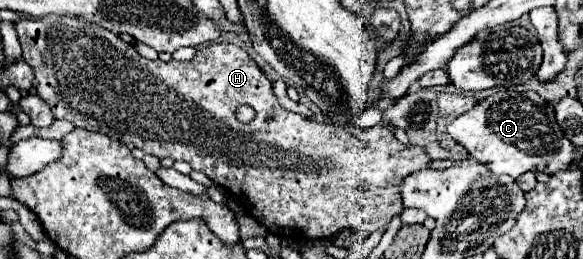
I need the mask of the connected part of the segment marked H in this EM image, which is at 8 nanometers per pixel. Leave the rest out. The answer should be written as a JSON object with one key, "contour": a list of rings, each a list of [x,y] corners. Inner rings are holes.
{"contour":[[[44,16],[38,20],[24,18],[16,24],[24,60],[32,66],[38,80],[38,96],[50,106],[54,118],[68,120],[76,128],[106,134],[140,148],[144,154],[158,158],[184,160],[192,170],[204,172],[214,184],[224,186],[248,200],[248,212],[282,238],[294,242],[328,240],[346,228],[374,232],[404,210],[400,198],[402,180],[418,170],[428,168],[430,158],[420,146],[404,146],[394,136],[394,126],[362,130],[356,126],[318,124],[300,114],[284,110],[272,94],[272,84],[236,44],[208,44],[188,62],[162,62],[142,58],[132,44],[126,44],[114,32],[108,32],[82,18]],[[250,104],[256,112],[248,124],[236,118],[236,108]],[[278,160],[294,160],[294,172],[276,164]]]}

